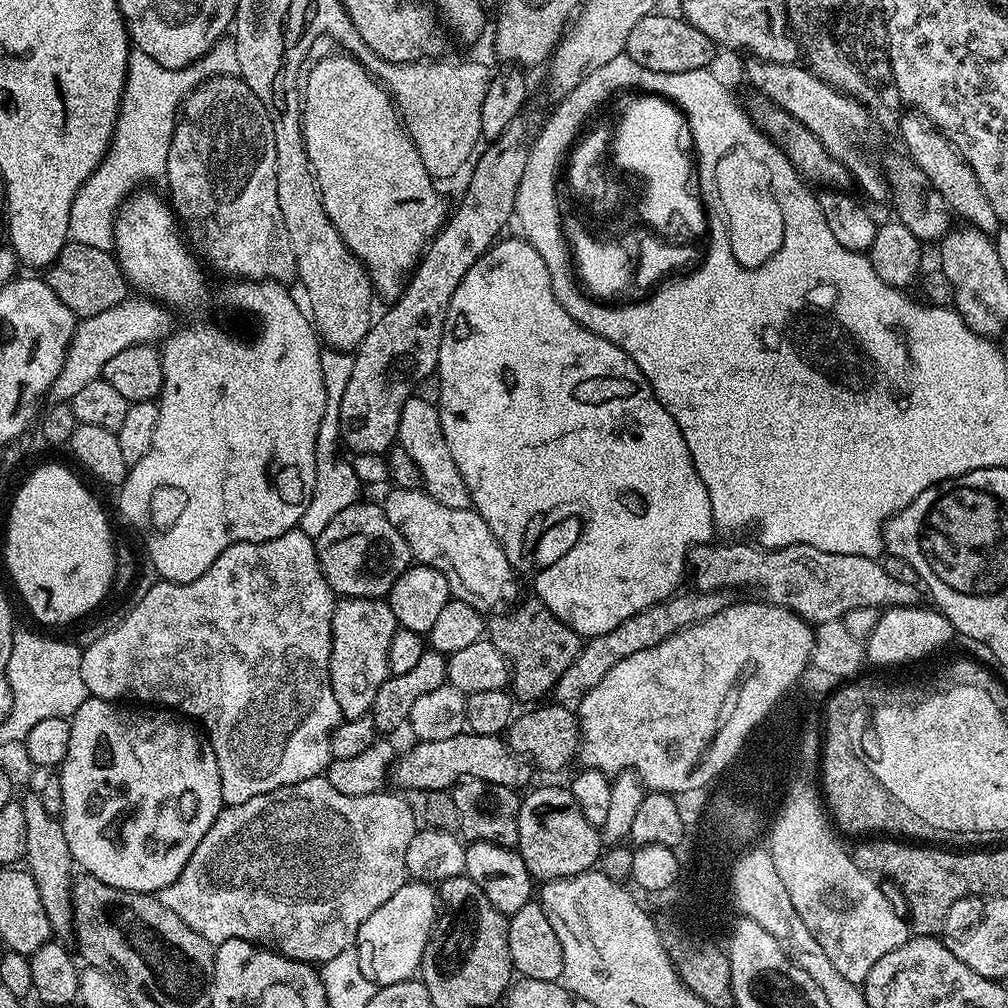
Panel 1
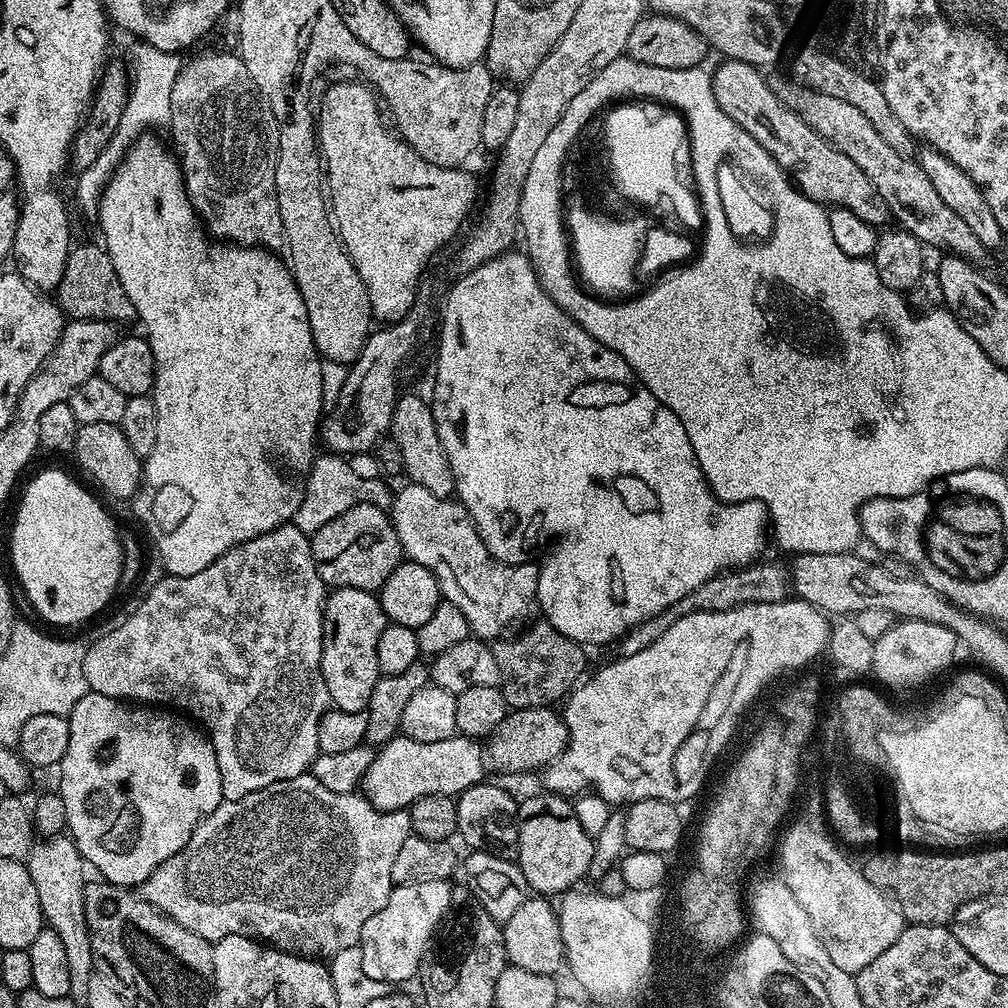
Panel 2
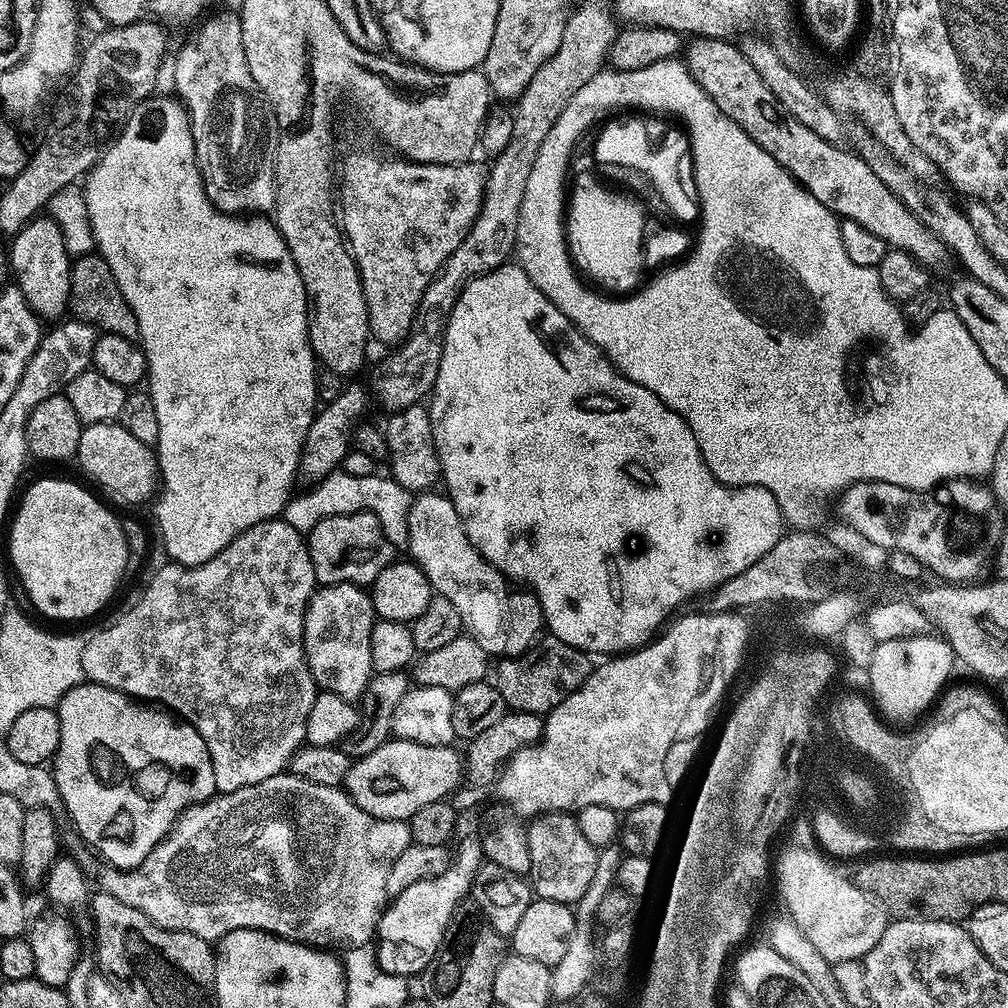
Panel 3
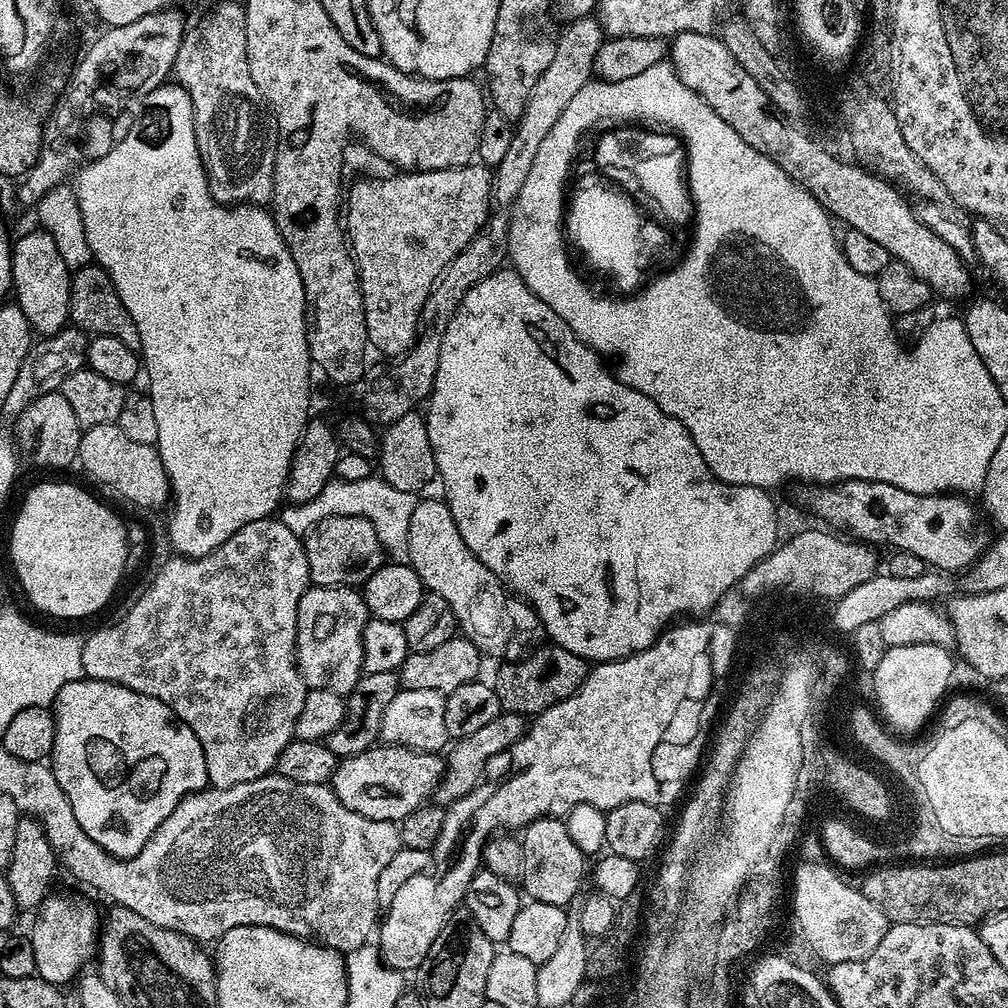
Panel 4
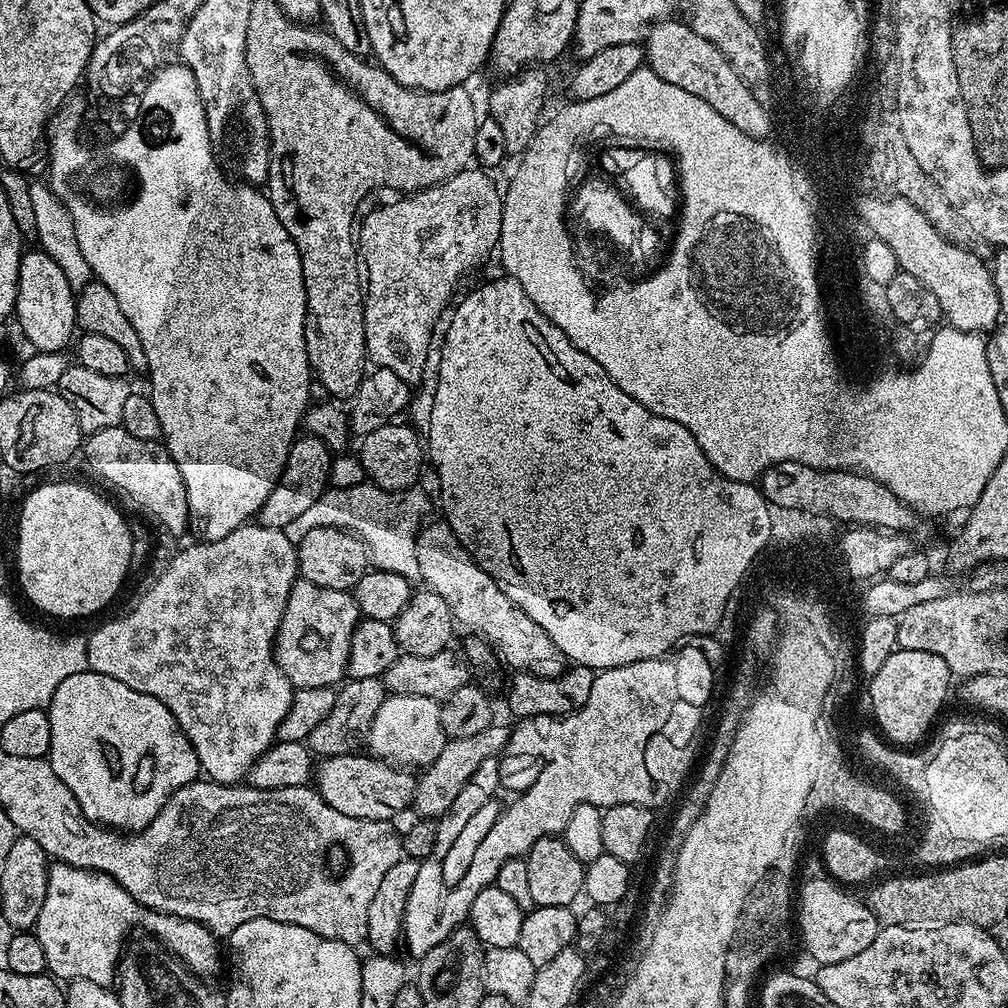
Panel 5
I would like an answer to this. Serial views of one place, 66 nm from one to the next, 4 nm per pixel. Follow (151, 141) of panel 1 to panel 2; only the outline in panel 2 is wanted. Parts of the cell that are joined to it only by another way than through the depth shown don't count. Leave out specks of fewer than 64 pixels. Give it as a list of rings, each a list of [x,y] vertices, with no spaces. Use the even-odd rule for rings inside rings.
[[[147,42],[137,43],[136,57],[130,63],[130,87],[128,90],[128,101],[124,107],[124,113],[120,119],[120,124],[116,132],[112,135],[112,140],[102,150],[102,154],[94,160],[88,167],[79,173],[76,180],[76,200],[86,211],[95,213],[97,211],[100,196],[104,193],[104,188],[108,184],[108,179],[112,177],[117,166],[124,158],[125,152],[132,147],[135,140],[139,140],[155,124],[167,125],[172,119],[172,103],[170,94],[174,90],[176,74],[180,71],[182,64],[177,53],[163,52],[154,45]]]

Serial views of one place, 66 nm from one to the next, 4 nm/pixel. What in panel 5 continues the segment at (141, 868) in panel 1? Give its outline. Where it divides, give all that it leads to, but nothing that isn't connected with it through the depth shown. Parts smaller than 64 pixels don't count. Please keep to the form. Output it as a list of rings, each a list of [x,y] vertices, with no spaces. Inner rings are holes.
[[[91,670],[70,674],[70,678],[54,690],[54,698],[46,711],[50,718],[48,765],[66,782],[82,814],[93,824],[121,834],[138,833],[154,822],[162,806],[179,788],[201,775],[198,754],[194,754],[194,746],[176,724],[174,714],[170,714],[158,698],[130,690],[126,682],[118,682],[118,678],[110,678],[110,674]]]

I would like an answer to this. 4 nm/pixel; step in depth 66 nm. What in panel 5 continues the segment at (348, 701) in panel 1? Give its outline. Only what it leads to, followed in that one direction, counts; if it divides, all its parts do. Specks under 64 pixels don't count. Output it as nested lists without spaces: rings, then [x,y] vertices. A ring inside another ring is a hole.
[[[297,579],[290,590],[288,605],[276,635],[275,654],[282,674],[290,681],[293,689],[298,688],[331,688],[345,679],[348,671],[350,638],[362,617],[351,591],[330,590],[326,586],[314,586],[314,582]]]

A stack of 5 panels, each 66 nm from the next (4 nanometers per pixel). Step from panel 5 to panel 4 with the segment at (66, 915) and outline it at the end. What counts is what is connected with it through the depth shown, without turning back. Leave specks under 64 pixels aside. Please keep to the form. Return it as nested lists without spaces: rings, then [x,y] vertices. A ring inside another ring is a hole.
[[[49,895],[40,905],[36,921],[32,924],[30,939],[34,946],[36,975],[57,986],[65,986],[85,971],[84,963],[98,952],[98,937],[102,927],[102,916],[88,900],[80,896]]]

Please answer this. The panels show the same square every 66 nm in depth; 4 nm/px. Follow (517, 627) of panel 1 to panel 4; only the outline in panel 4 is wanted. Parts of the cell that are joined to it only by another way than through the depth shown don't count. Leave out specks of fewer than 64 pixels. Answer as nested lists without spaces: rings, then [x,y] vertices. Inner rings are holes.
[[[548,642],[545,645],[545,648],[537,647],[529,651],[515,662],[504,662],[497,667],[500,669],[496,672],[494,687],[503,711],[518,712],[532,718],[570,698],[582,686],[590,671],[589,661],[583,660],[578,654],[570,654],[570,650],[557,644]]]

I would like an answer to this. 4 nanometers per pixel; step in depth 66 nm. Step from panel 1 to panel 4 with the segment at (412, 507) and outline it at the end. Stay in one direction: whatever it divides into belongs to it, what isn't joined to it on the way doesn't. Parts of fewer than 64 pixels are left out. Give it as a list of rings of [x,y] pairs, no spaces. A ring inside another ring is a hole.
[[[421,499],[414,514],[410,514],[406,560],[431,595],[446,598],[459,631],[474,641],[485,657],[493,656],[496,662],[520,658],[537,643],[536,635],[541,635],[542,629],[532,605],[510,594],[499,578],[478,562],[470,546],[462,542],[462,534],[458,534],[458,526],[443,499]]]

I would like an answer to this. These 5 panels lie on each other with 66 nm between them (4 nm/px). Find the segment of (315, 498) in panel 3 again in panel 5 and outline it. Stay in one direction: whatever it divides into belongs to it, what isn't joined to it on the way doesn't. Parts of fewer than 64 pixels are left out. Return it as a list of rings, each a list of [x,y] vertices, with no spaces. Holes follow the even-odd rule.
[[[371,482],[353,488],[332,488],[324,492],[310,510],[305,510],[299,518],[294,518],[290,526],[283,528],[286,538],[292,544],[300,544],[310,530],[318,526],[334,526],[354,532],[368,547],[371,563],[381,572],[402,574],[406,579],[415,581],[420,575],[416,536],[420,533],[424,515],[428,512],[428,496],[413,486],[402,492],[387,492]]]

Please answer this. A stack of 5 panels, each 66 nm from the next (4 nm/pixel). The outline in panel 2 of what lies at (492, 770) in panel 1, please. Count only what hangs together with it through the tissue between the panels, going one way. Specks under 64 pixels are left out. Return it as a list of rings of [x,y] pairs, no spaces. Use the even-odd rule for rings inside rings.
[[[397,734],[389,744],[383,745],[373,755],[370,770],[366,770],[362,785],[362,795],[378,810],[383,812],[399,812],[411,809],[412,803],[418,798],[426,798],[426,794],[442,794],[453,798],[459,797],[470,786],[481,783],[485,779],[486,752],[480,748],[475,739],[470,736],[455,735],[442,742],[418,742],[409,736]]]

